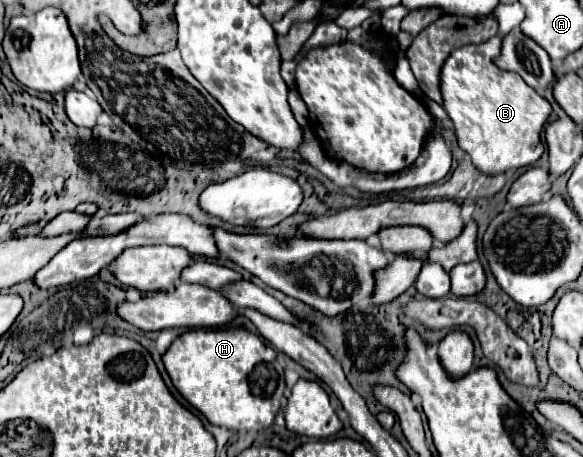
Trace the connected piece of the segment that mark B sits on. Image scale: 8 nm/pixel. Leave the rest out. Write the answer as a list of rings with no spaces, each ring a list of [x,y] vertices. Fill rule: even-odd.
[[[499,37],[455,49],[441,67],[443,109],[453,121],[457,143],[469,153],[475,167],[485,173],[501,173],[535,163],[543,155],[541,129],[551,115],[551,105],[525,85],[519,75],[501,71],[491,61],[499,55]]]

